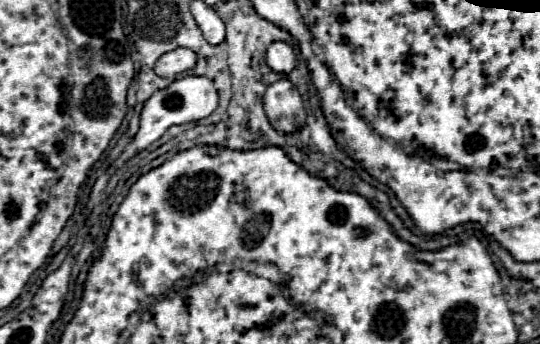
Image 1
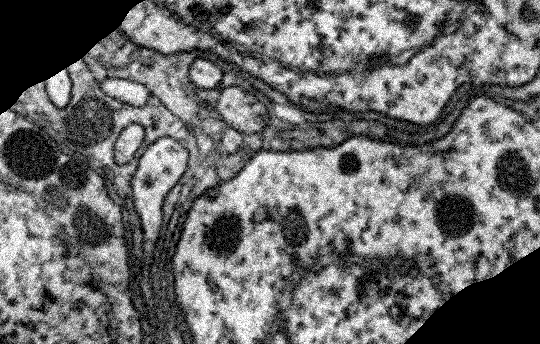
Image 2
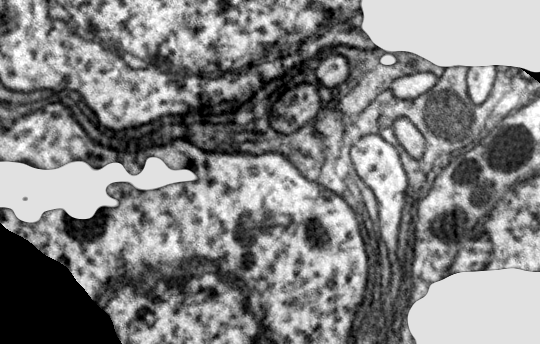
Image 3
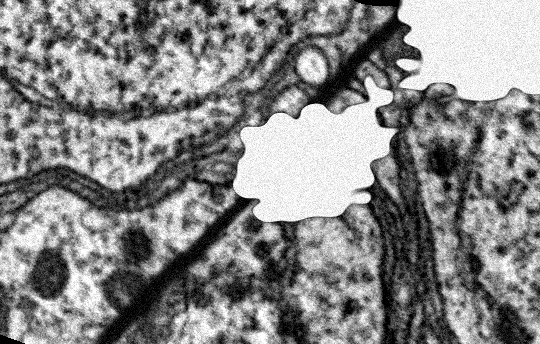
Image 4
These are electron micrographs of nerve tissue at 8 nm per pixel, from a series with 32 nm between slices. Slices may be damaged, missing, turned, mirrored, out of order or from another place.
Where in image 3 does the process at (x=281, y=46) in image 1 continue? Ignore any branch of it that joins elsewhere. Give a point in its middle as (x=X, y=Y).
(x=332, y=70)

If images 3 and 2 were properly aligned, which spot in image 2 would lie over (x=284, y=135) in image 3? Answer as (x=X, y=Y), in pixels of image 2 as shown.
(x=254, y=135)

